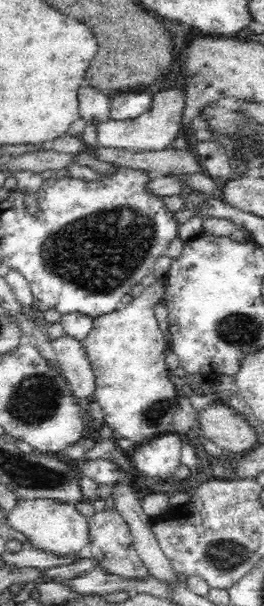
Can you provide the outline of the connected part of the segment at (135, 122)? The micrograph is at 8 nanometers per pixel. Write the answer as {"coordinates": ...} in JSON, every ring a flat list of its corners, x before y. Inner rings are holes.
{"coordinates":[[169,87,161,89,153,95,151,108,135,116,123,120,109,119,95,125,97,129,97,144,105,148,125,148,137,152,147,150,163,150,170,146,181,130,182,111,185,108,185,90,182,87]]}

